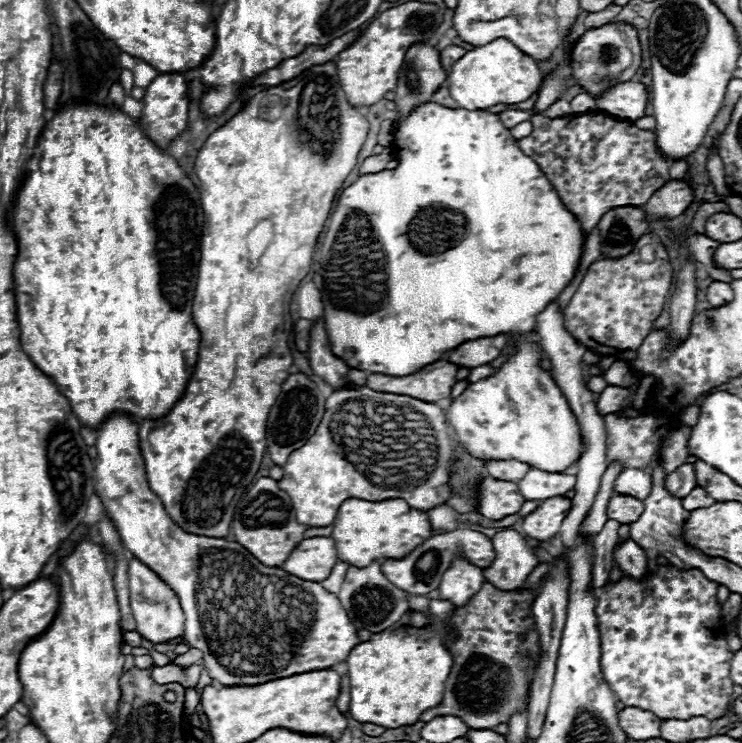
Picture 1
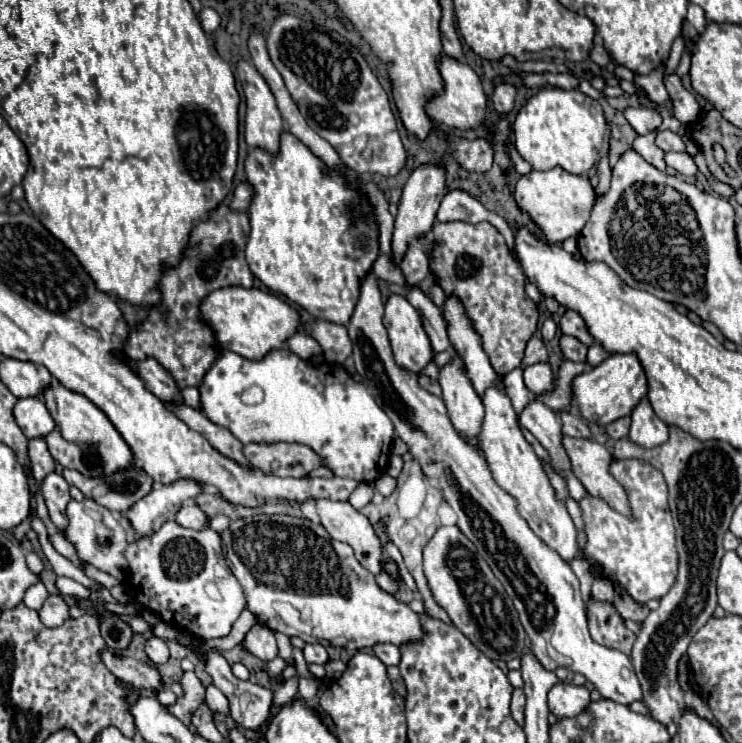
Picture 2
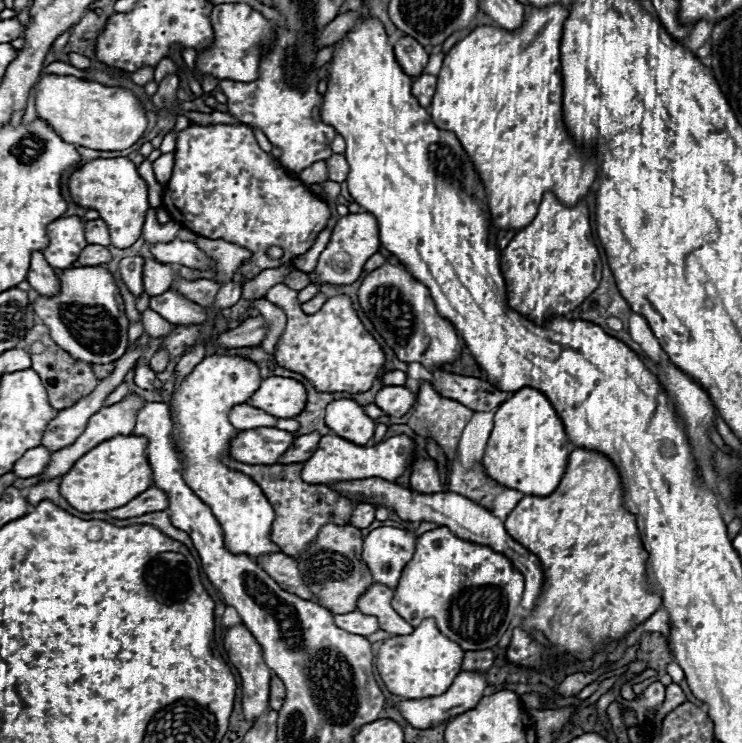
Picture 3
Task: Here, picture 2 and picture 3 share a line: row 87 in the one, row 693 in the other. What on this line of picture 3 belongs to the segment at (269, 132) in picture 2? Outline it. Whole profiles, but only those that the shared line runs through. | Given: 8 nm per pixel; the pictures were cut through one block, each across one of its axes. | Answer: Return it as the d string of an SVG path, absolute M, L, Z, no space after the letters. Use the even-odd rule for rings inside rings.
M242 624L228 628L226 636L224 636L224 650L230 658L230 662L234 664L234 668L238 670L240 678L242 678L242 708L244 708L244 716L246 720L254 722L260 714L268 712L268 690L270 690L270 668L264 664L262 660L262 648L256 642L256 638L250 634L250 630Z

